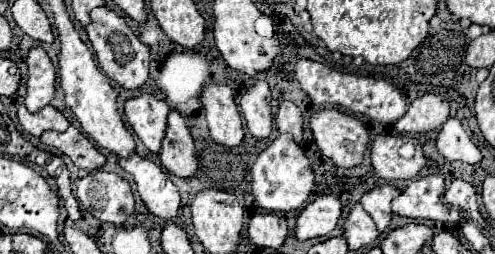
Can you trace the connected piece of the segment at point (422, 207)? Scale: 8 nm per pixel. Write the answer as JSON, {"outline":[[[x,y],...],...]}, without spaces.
{"outline":[[[425,175],[421,179],[415,179],[395,201],[393,201],[393,213],[401,217],[411,219],[431,219],[435,223],[461,227],[463,213],[457,213],[449,205],[441,201],[441,195],[445,191],[443,175]]]}

